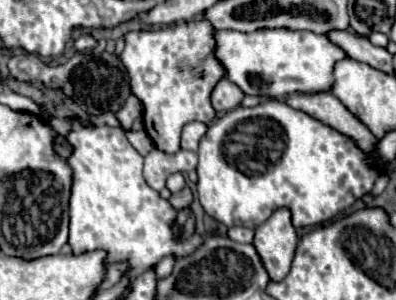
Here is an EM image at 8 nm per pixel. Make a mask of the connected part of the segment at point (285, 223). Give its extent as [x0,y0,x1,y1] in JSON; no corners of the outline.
[253,208,297,280]

